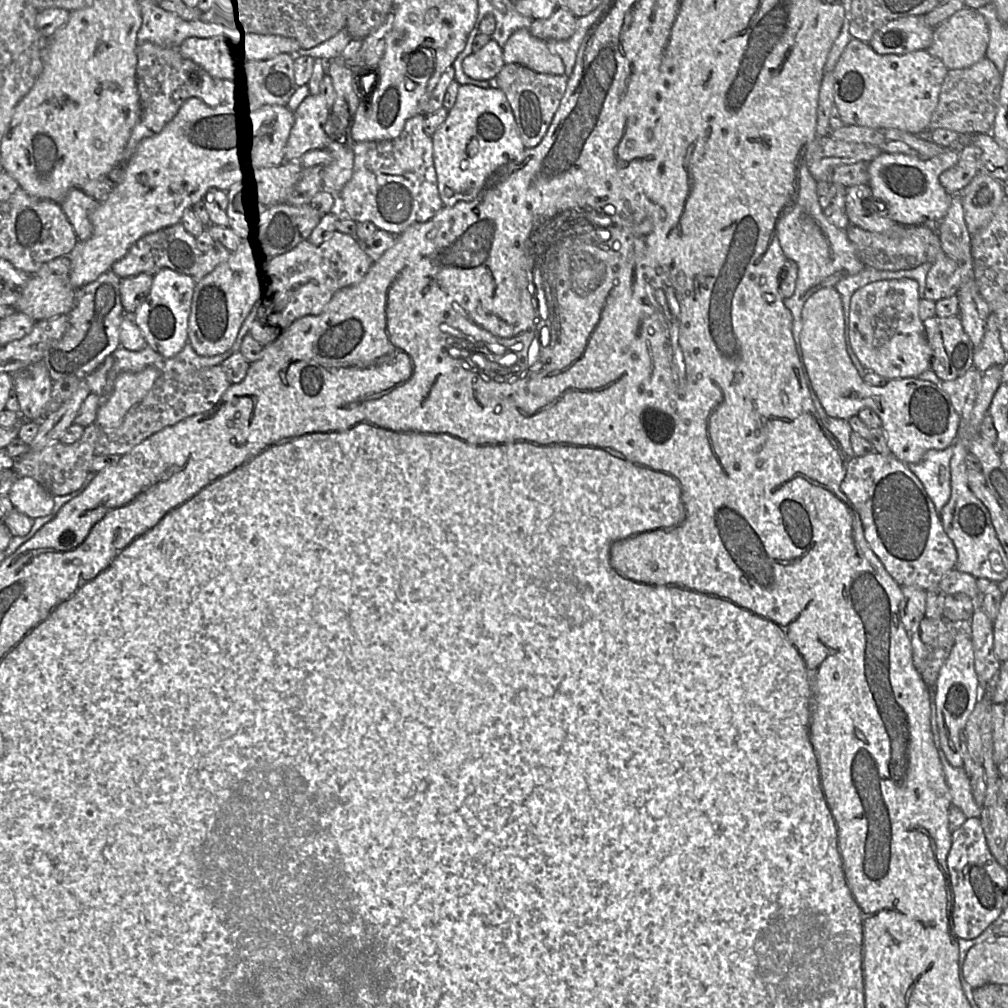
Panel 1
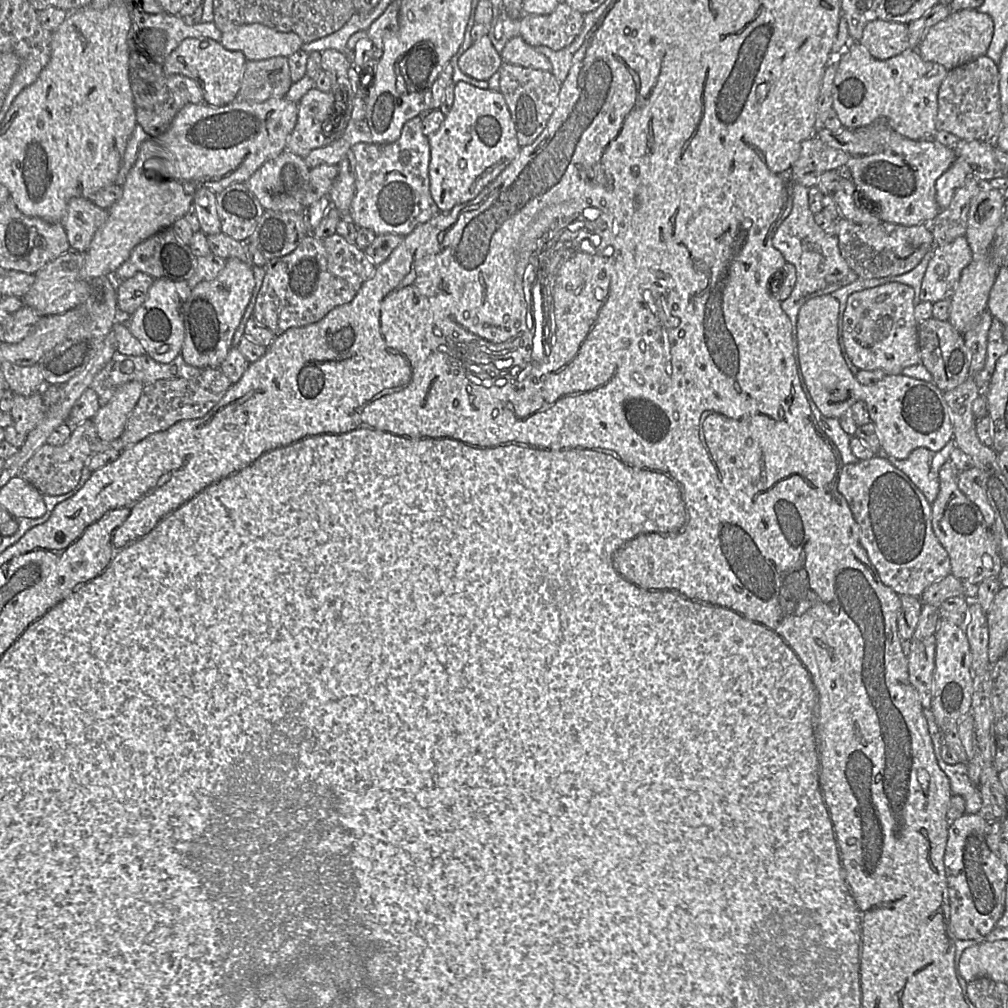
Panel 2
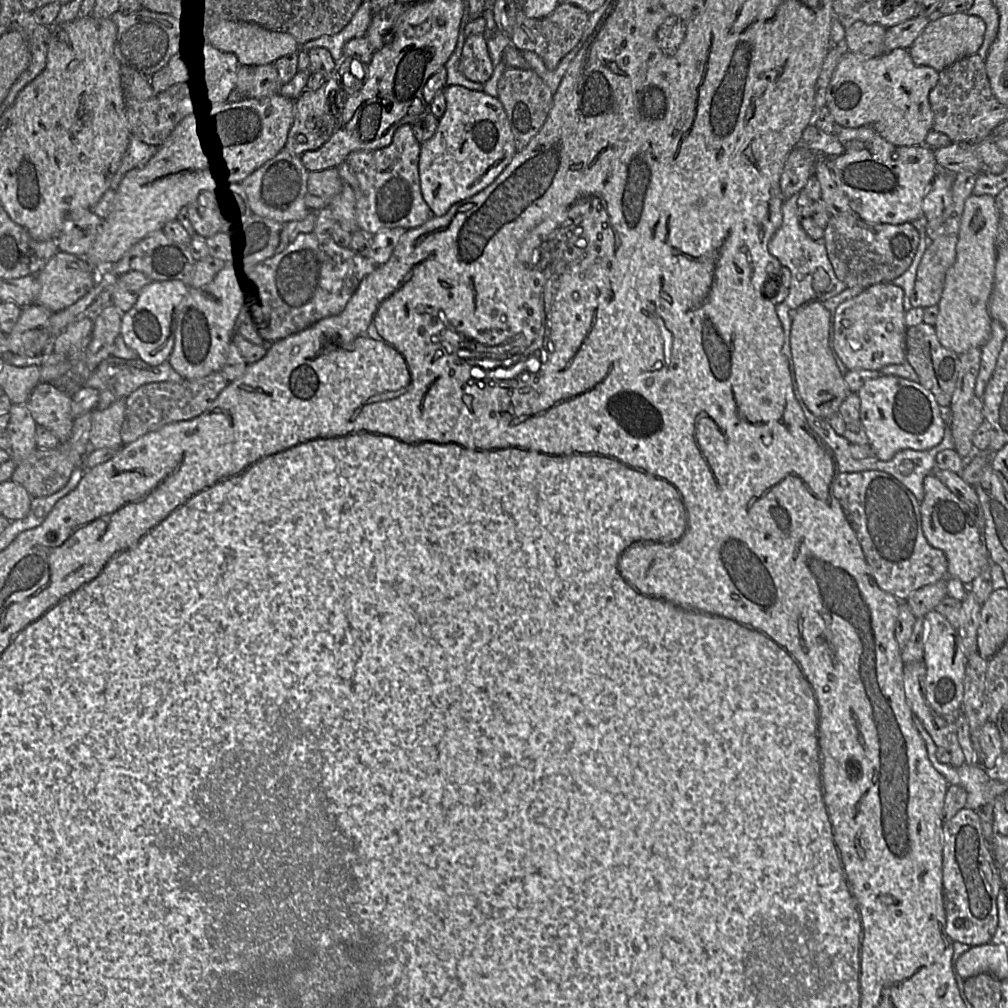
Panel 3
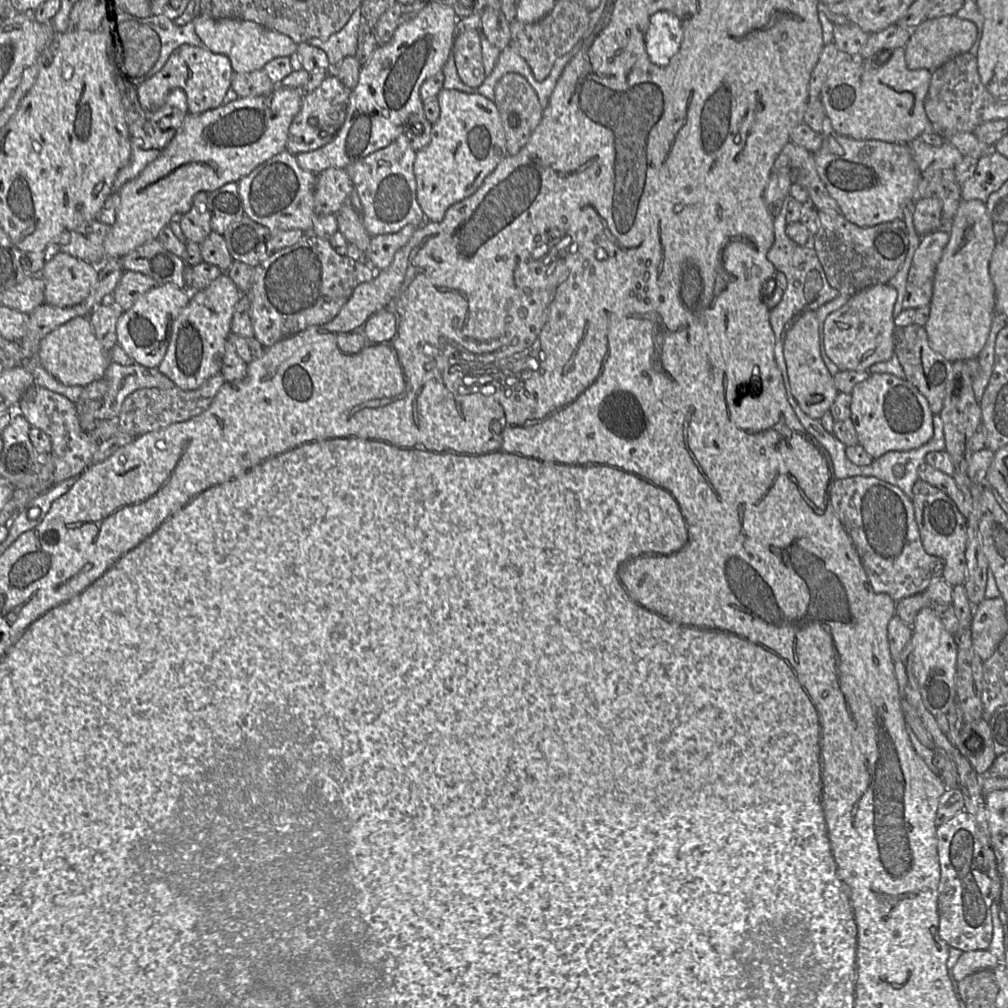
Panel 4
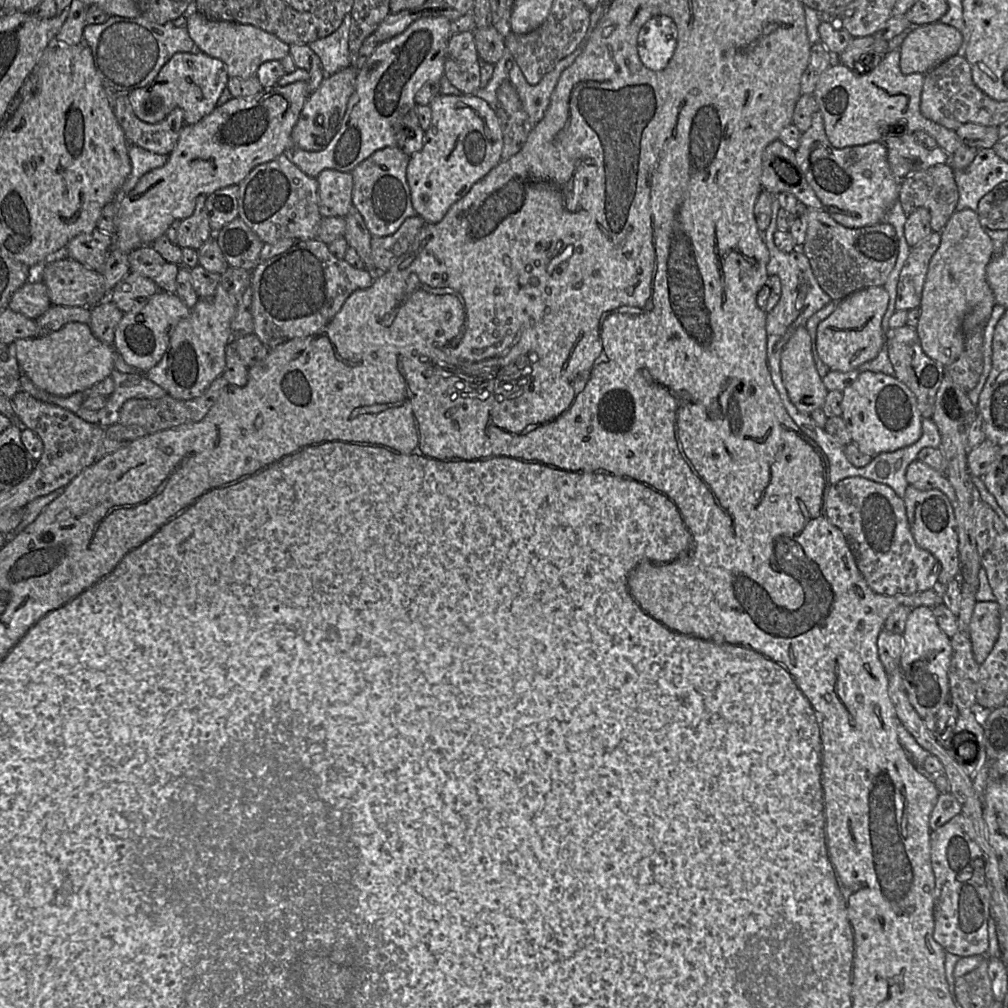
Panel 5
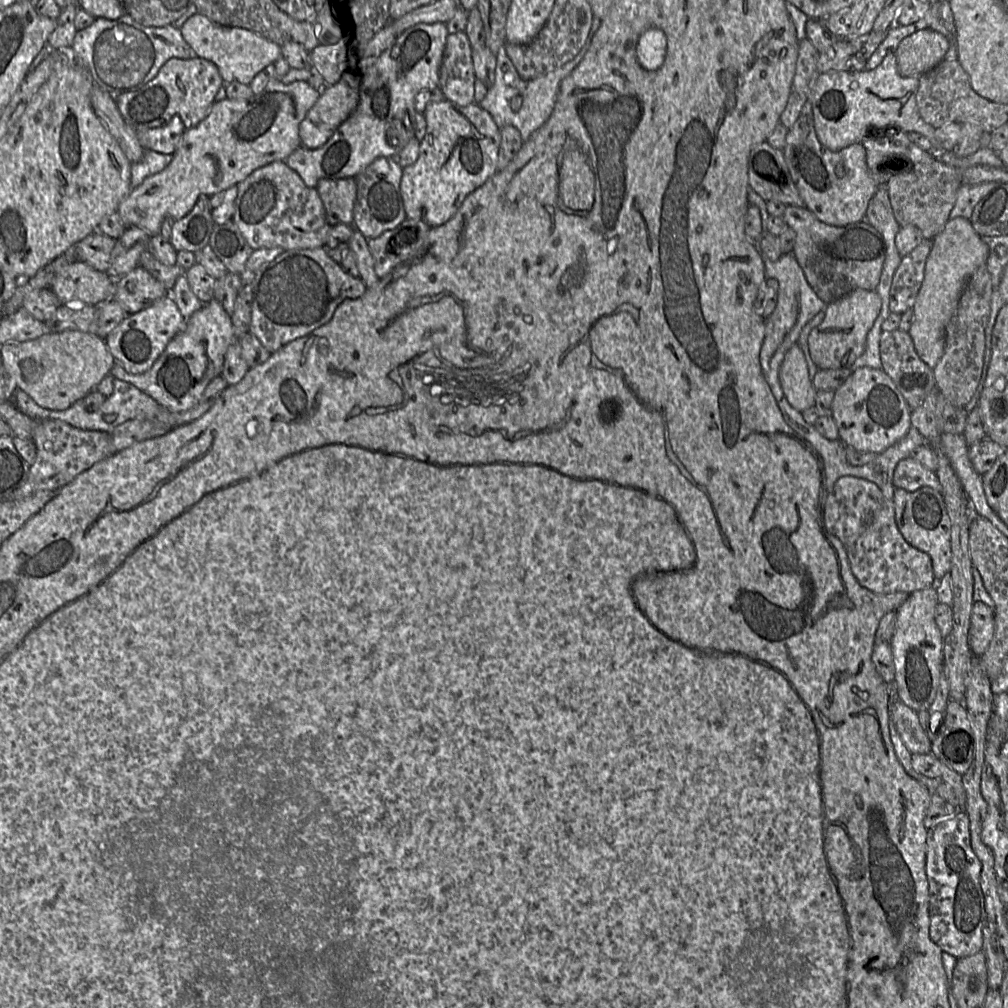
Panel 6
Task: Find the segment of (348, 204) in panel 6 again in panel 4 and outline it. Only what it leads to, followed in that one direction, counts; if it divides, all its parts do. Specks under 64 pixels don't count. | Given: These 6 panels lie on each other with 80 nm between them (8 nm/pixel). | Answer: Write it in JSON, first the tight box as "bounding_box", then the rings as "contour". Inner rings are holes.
{"bounding_box":[314,167,353,215],"contour":[[[330,167],[317,175],[314,190],[317,215],[335,214],[348,200],[353,182],[345,169]]]}

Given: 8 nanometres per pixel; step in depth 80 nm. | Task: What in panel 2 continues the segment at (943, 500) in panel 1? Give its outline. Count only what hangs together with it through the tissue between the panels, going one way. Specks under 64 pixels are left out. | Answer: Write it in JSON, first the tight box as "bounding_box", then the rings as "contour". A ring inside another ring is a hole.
{"bounding_box":[890,440,956,503],"contour":[[[950,440],[941,450],[935,452],[921,447],[913,450],[907,459],[890,460],[895,467],[903,471],[910,480],[921,490],[927,500],[932,503],[939,493],[939,472],[949,459],[951,451],[956,448],[954,440]]]}

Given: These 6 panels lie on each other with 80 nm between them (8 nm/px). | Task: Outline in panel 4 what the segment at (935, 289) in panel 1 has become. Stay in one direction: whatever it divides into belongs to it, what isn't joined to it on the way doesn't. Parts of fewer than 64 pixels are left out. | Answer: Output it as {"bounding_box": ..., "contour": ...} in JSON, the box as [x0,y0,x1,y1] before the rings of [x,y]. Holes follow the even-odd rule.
{"bounding_box":[902,231,949,309],"contour":[[[934,231],[921,236],[909,269],[902,306],[917,309],[929,306],[933,294],[936,266],[949,242],[949,233]]]}

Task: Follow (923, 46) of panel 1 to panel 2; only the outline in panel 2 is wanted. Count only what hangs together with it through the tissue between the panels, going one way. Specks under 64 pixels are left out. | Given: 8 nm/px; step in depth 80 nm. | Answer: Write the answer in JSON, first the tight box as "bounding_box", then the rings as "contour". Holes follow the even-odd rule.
{"bounding_box":[858,20,917,60],"contour":[[[882,20],[869,22],[858,43],[878,60],[886,60],[917,47],[910,45],[907,24]]]}

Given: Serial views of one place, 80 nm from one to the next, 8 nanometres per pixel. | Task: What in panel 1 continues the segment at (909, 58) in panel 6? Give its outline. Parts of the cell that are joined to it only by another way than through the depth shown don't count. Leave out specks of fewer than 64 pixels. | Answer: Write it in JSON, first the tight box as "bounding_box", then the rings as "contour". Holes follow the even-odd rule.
{"bounding_box":[927,8,990,70],"contour":[[[963,8],[934,28],[927,53],[940,59],[948,70],[968,68],[986,57],[990,32],[986,19],[977,10]]]}

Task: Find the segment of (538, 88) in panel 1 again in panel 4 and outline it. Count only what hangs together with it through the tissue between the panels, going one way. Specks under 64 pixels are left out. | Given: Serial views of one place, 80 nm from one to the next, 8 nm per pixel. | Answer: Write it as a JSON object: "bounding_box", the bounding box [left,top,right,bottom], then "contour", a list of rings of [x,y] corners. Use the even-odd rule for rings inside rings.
{"bounding_box":[494,72,544,155],"contour":[[[514,72],[505,74],[497,82],[494,102],[505,131],[507,154],[515,155],[527,143],[538,126],[544,108],[531,84],[522,75]]]}

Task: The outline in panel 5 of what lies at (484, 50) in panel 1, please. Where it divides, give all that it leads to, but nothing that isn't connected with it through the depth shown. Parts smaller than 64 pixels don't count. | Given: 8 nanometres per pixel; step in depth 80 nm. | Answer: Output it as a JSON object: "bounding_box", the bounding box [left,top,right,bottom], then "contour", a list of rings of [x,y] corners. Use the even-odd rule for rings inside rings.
{"bounding_box":[444,31,481,95],"contour":[[[473,31],[452,34],[446,50],[444,76],[463,95],[480,88],[481,60]]]}

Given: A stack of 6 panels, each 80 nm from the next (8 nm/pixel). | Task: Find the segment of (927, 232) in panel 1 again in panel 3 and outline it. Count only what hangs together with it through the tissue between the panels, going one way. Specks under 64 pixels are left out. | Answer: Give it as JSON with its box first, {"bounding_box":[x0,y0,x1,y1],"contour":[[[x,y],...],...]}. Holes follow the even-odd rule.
{"bounding_box":[823,215,920,289],"contour":[[[831,215],[824,230],[823,242],[828,258],[836,277],[846,288],[867,289],[877,283],[893,281],[909,268],[920,242],[919,232],[912,222],[871,224],[858,217]]]}

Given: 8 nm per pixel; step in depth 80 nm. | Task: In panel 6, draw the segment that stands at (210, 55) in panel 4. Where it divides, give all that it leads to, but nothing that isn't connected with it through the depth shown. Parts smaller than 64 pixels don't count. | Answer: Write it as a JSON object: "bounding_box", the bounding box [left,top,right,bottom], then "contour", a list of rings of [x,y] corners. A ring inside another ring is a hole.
{"bounding_box":[115,57,224,131],"contour":[[[201,57],[188,59],[171,58],[158,71],[155,78],[145,85],[123,92],[115,98],[117,108],[124,122],[134,131],[161,127],[174,116],[180,116],[186,129],[198,125],[209,113],[218,90],[224,85],[218,67]]]}

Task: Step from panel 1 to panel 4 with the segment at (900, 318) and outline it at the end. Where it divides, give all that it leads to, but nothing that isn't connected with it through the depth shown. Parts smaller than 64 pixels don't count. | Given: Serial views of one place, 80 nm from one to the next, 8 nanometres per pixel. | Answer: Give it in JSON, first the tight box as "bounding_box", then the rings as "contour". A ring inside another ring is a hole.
{"bounding_box":[821,284,898,371],"contour":[[[877,284],[850,297],[839,309],[827,316],[822,326],[821,349],[840,371],[868,371],[878,362],[888,361],[894,356],[894,305],[898,292],[888,284]]]}

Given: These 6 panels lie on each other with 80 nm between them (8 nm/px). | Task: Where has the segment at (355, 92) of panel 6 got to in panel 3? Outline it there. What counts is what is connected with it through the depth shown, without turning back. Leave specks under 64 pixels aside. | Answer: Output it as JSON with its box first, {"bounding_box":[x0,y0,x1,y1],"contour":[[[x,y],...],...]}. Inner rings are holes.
{"bounding_box":[284,76,348,156],"contour":[[[329,76],[328,80],[317,90],[305,89],[295,100],[295,116],[284,149],[301,156],[306,151],[314,151],[320,148],[338,128],[335,106],[342,115],[344,111],[343,101],[347,98],[348,96],[341,89],[335,76]],[[338,93],[341,101],[338,100],[335,104]]]}

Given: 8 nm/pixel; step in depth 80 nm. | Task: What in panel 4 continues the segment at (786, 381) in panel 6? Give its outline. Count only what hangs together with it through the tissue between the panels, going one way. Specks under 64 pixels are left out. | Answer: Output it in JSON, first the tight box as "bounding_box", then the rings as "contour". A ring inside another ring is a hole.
{"bounding_box":[783,311,839,420],"contour":[[[815,311],[805,312],[791,326],[784,340],[783,356],[793,397],[806,415],[819,420],[829,412],[839,391],[821,355],[820,327]]]}

